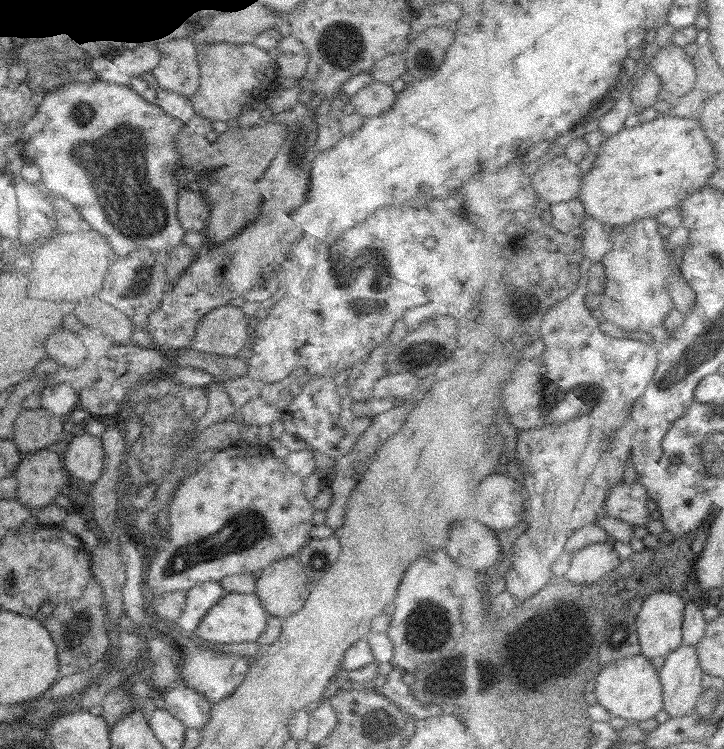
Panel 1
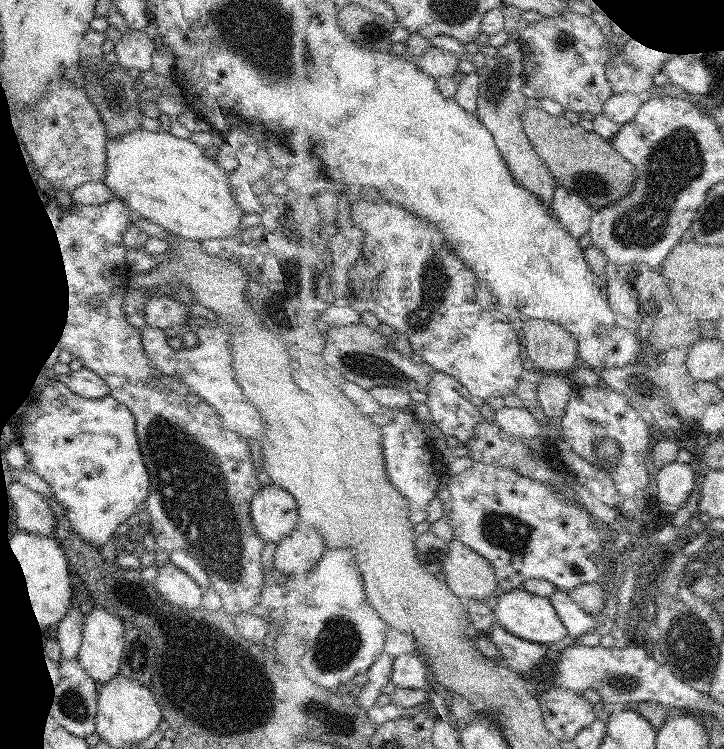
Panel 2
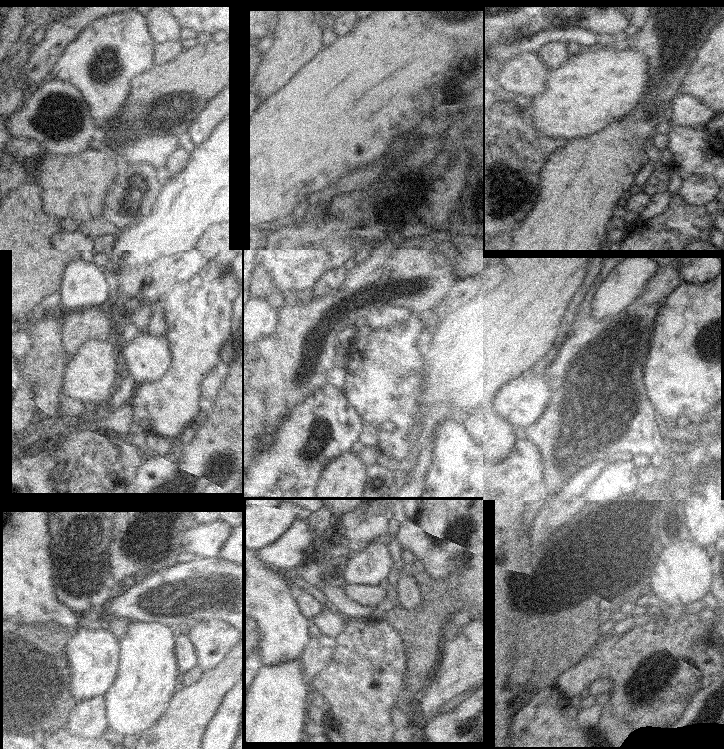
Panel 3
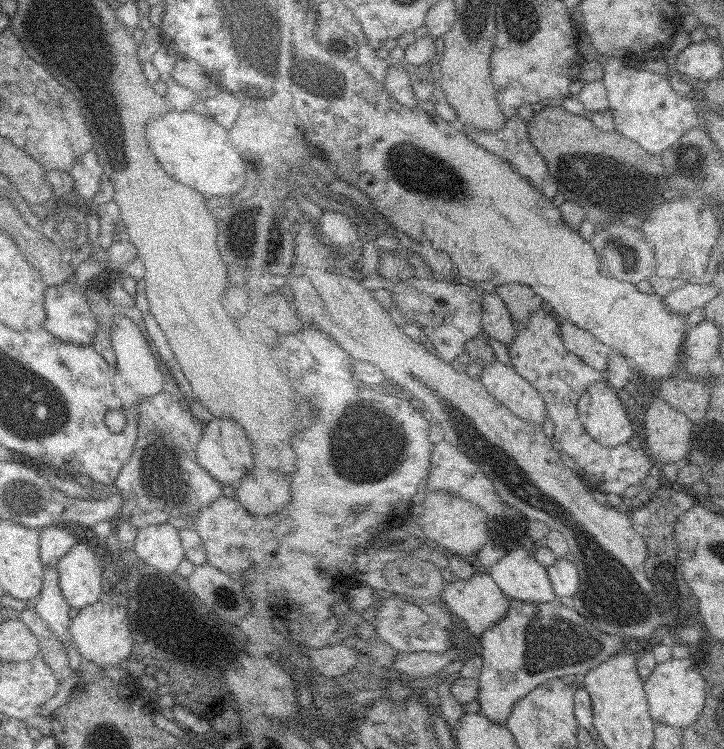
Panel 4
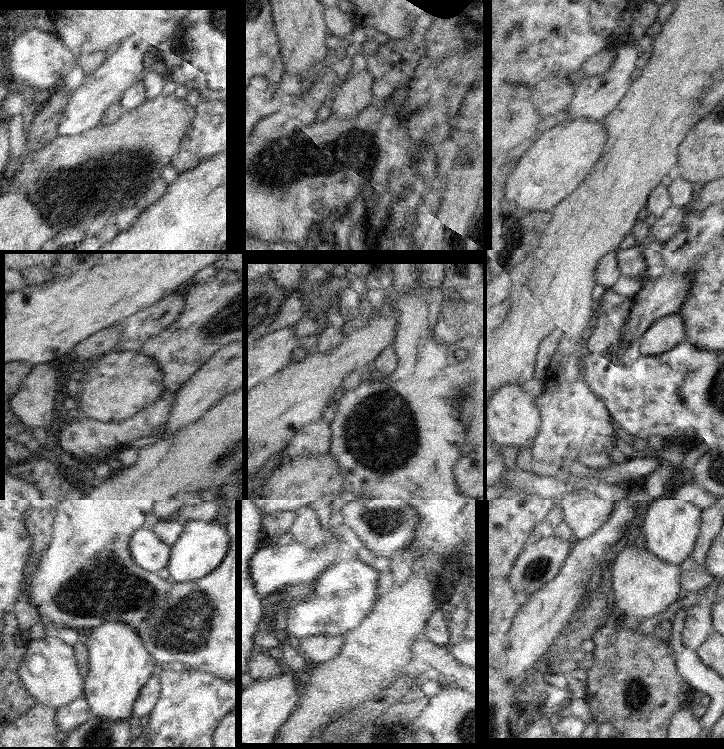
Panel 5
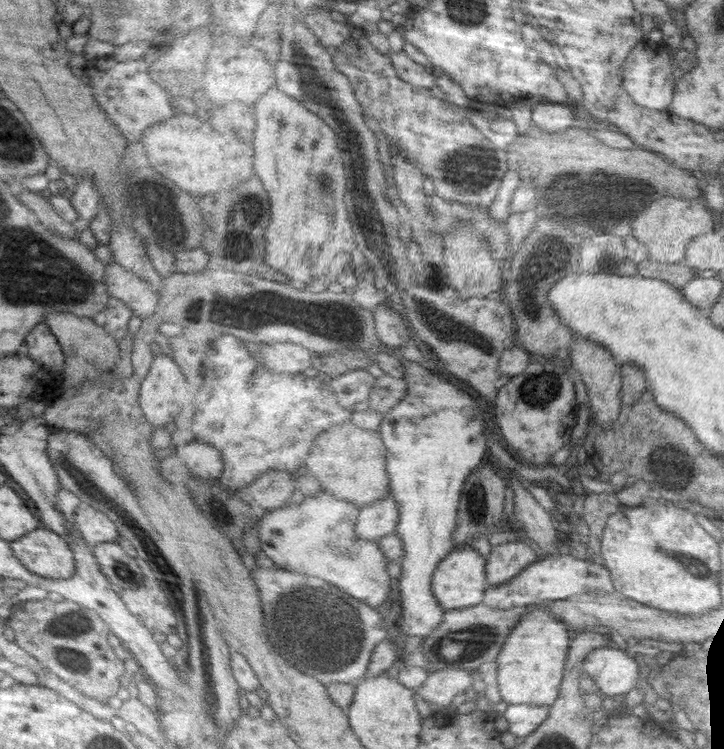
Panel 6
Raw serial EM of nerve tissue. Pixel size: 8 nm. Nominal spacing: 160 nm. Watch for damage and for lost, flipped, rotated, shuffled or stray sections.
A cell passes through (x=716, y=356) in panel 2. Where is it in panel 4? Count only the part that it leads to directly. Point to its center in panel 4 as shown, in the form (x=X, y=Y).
(x=684, y=301)

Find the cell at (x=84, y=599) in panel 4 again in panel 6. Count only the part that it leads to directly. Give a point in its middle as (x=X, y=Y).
(x=6, y=515)

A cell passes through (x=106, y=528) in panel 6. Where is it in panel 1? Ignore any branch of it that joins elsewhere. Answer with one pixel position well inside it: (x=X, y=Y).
(x=593, y=563)

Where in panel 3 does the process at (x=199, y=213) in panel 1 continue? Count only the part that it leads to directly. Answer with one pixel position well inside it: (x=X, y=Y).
(x=222, y=104)

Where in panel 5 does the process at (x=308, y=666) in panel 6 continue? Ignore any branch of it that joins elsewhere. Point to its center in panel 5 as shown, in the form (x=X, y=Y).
(x=343, y=592)

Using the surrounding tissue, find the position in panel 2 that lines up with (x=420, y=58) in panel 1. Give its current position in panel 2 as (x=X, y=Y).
(x=372, y=24)

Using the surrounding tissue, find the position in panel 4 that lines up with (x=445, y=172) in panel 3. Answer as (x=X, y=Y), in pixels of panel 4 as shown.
(x=305, y=221)

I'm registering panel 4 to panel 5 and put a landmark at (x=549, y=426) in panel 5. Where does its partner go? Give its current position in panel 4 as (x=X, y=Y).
(x=192, y=451)

